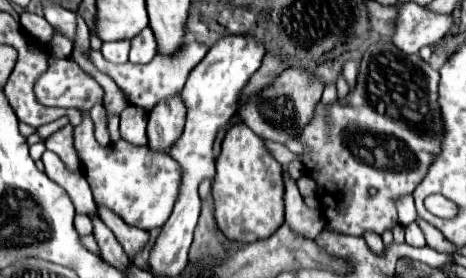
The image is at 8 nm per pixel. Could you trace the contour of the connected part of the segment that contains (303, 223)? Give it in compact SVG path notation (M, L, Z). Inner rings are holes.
M284 170L284 202L286 202L286 224L298 236L314 240L324 228L324 218L320 210L310 210L296 186L296 180L290 178L288 170Z

